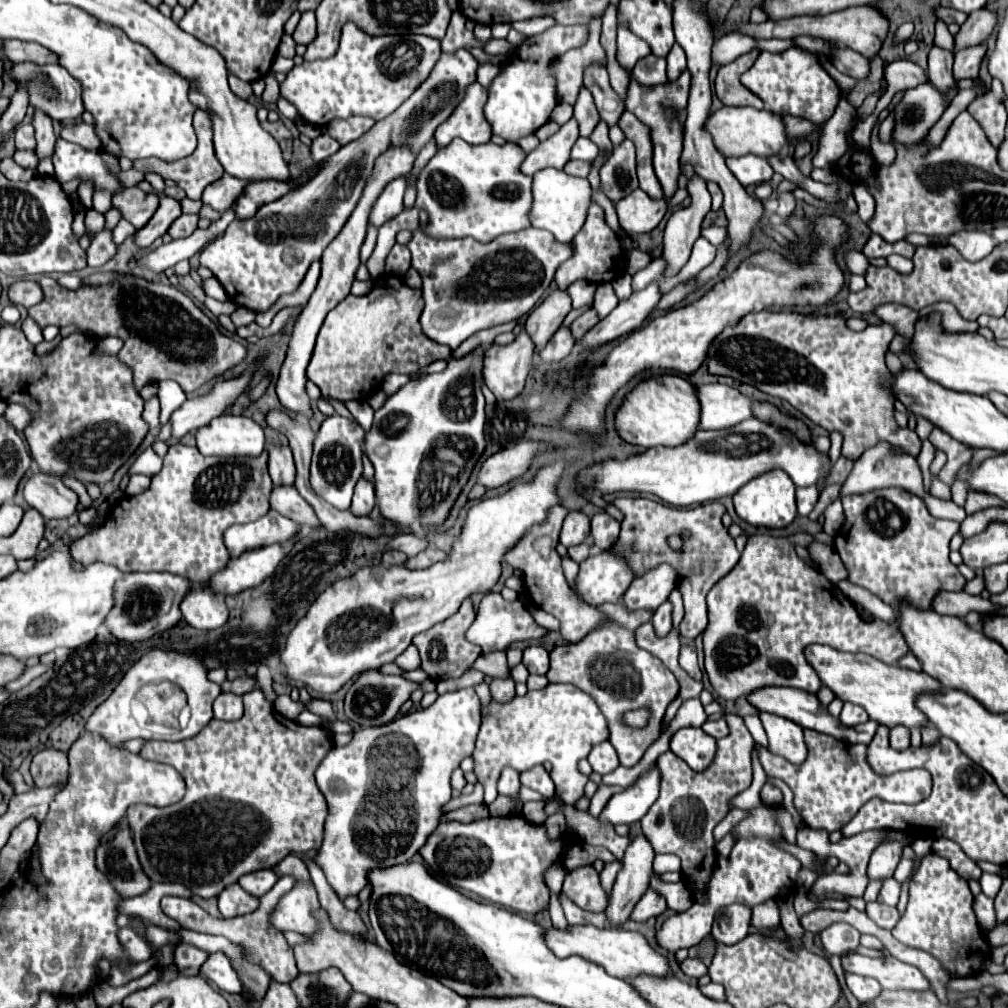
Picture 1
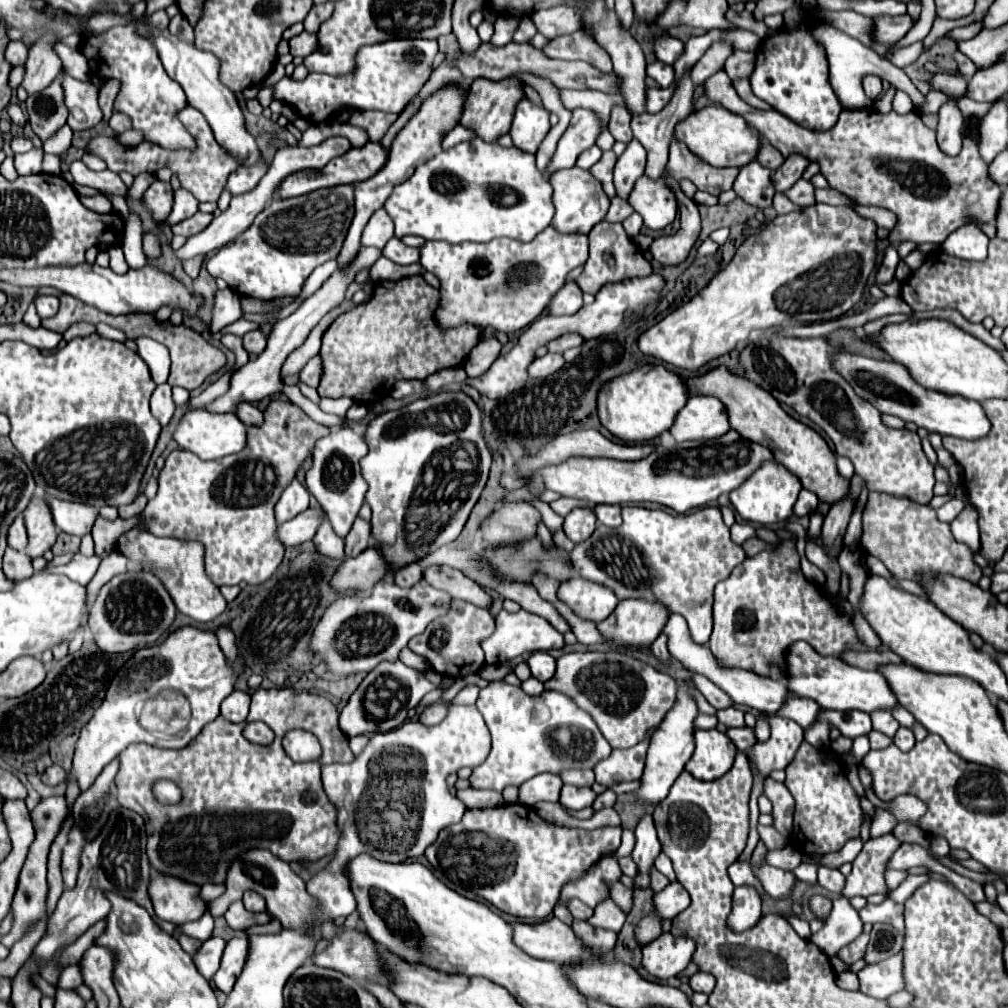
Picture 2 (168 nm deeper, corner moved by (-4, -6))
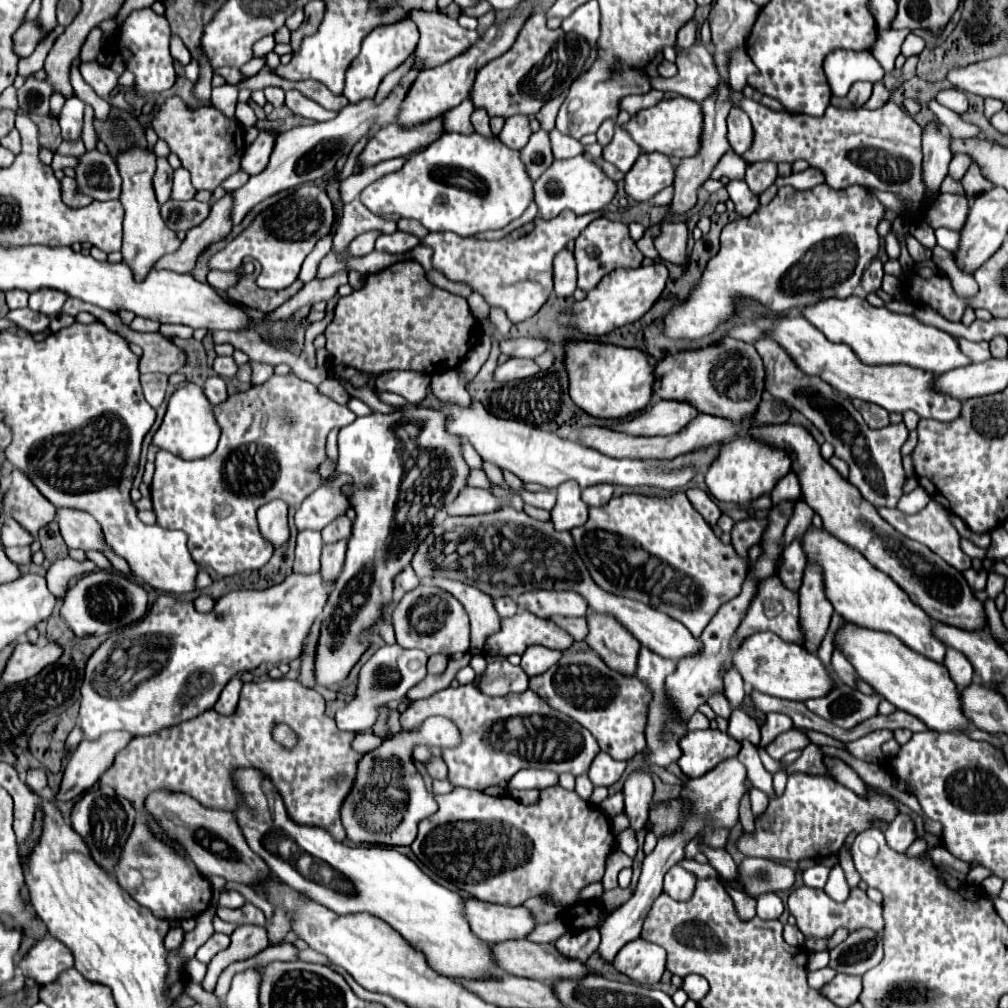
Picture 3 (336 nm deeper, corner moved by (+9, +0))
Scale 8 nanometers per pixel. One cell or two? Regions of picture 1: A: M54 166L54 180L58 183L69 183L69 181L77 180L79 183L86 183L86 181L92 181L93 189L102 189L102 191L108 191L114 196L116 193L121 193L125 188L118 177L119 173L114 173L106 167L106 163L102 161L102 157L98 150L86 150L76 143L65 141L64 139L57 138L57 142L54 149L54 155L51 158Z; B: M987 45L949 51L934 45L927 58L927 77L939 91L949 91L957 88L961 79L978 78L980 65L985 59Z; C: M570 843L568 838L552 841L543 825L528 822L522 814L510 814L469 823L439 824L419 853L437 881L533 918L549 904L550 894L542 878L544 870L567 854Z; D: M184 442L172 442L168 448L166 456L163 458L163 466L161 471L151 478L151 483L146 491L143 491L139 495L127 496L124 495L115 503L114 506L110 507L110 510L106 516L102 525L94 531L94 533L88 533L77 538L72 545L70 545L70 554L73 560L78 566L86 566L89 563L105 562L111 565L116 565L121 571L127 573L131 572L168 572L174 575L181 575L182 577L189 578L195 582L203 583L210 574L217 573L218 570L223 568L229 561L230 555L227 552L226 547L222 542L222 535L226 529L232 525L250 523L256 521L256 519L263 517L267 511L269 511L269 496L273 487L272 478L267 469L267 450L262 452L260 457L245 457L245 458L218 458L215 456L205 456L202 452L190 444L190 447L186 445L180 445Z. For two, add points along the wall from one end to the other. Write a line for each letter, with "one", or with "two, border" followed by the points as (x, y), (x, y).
A: one
B: two, border (955, 52), (952, 61), (952, 76), (957, 83)
C: one
D: one

